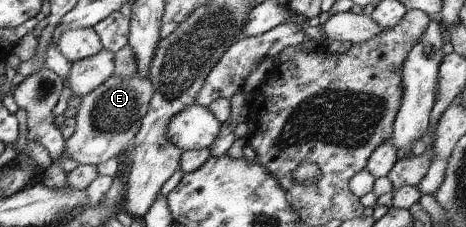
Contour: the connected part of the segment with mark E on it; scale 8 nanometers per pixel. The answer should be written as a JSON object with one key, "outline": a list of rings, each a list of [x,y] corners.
{"outline":[[[111,75],[104,83],[81,97],[73,118],[74,131],[65,140],[65,155],[76,164],[97,164],[118,157],[132,143],[138,131],[140,120],[148,109],[153,87],[148,79],[137,75],[119,78]]]}

